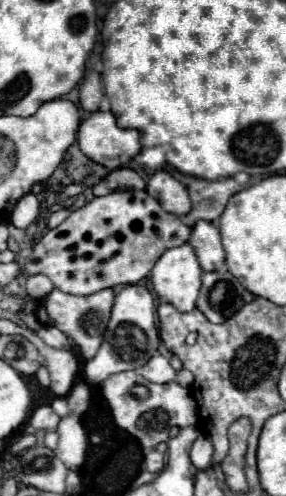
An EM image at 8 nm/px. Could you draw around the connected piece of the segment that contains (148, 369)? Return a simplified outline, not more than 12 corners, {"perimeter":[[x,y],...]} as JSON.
{"perimeter":[[154,354],[140,374],[156,384],[176,378],[170,360]]}

